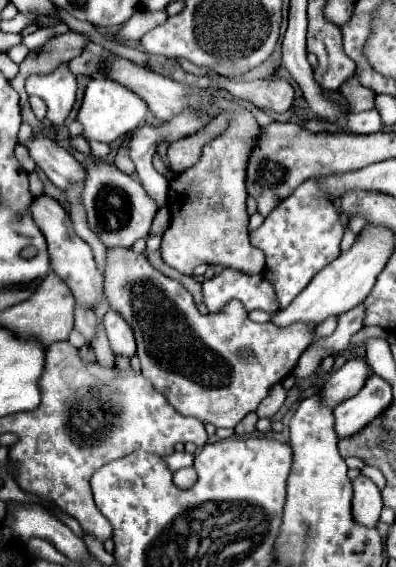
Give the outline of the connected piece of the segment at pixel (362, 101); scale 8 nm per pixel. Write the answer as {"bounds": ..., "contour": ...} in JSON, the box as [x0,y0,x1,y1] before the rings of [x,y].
{"bounds":[340,77,375,113],"contour":[[[352,77],[349,81],[345,82],[340,92],[349,101],[351,113],[363,112],[375,107],[375,94],[372,95],[368,88],[360,86],[356,77]]]}

